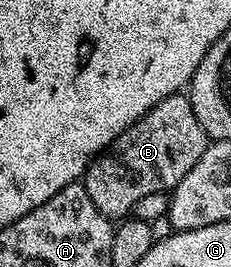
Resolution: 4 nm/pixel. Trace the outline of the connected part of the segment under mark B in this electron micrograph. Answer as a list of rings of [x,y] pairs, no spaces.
[[[184,93],[167,96],[167,100],[159,100],[155,108],[151,108],[131,128],[127,128],[112,144],[90,162],[83,175],[83,185],[87,196],[91,196],[91,204],[103,212],[110,220],[121,220],[132,215],[133,206],[143,200],[143,196],[151,196],[151,192],[160,194],[172,191],[174,186],[199,164],[199,156],[210,144],[210,137],[199,124],[195,112],[191,108],[188,97]]]

